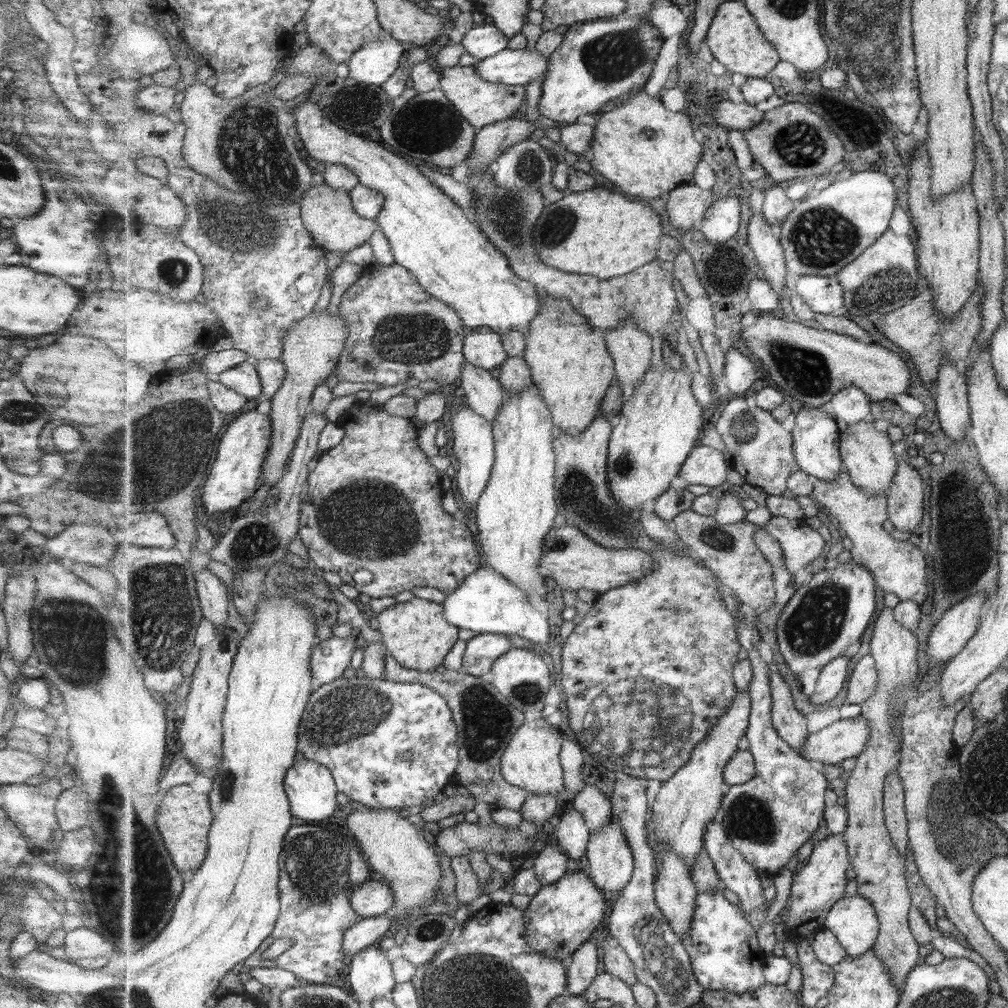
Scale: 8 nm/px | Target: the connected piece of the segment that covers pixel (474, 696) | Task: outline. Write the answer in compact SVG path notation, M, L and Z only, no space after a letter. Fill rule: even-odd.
M389 652L385 654L385 662L388 681L423 684L439 691L439 694L447 699L459 728L458 742L461 754L457 770L459 784L491 807L520 811L530 792L505 779L501 761L514 734L525 723L526 714L509 702L509 699L491 683L490 677L475 676L465 671L421 672L403 666Z

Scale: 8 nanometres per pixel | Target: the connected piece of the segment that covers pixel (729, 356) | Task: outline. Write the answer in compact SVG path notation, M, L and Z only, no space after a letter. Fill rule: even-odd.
M729 347L726 353L725 370L730 392L735 396L751 393L753 384L757 382L758 365L759 362L753 362L739 350Z

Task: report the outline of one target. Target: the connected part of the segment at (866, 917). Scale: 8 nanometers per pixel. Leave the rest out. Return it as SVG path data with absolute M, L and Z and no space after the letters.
M858 893L835 904L825 928L835 933L848 956L863 957L878 942L880 921L872 903Z

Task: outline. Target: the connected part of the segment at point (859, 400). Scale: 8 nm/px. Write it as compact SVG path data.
M851 385L841 391L821 408L836 420L843 420L848 426L867 421L874 422L872 399L858 386Z

